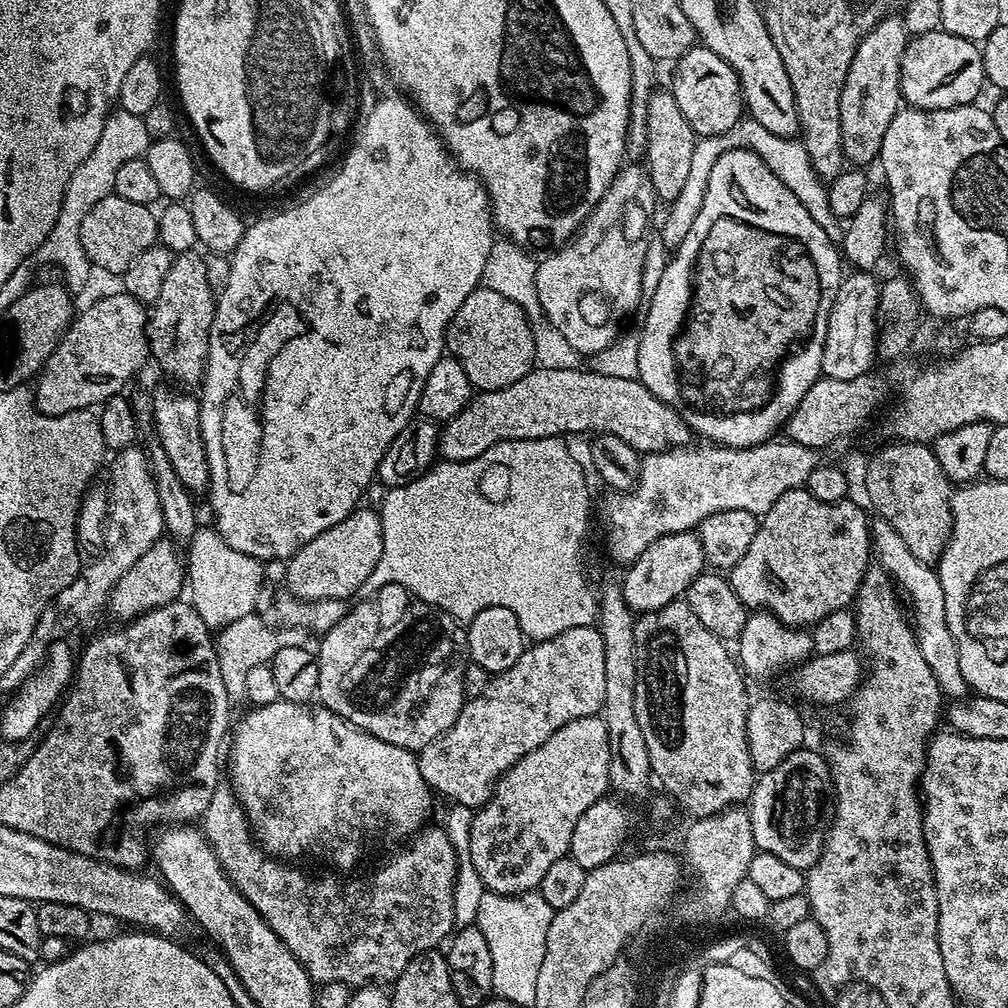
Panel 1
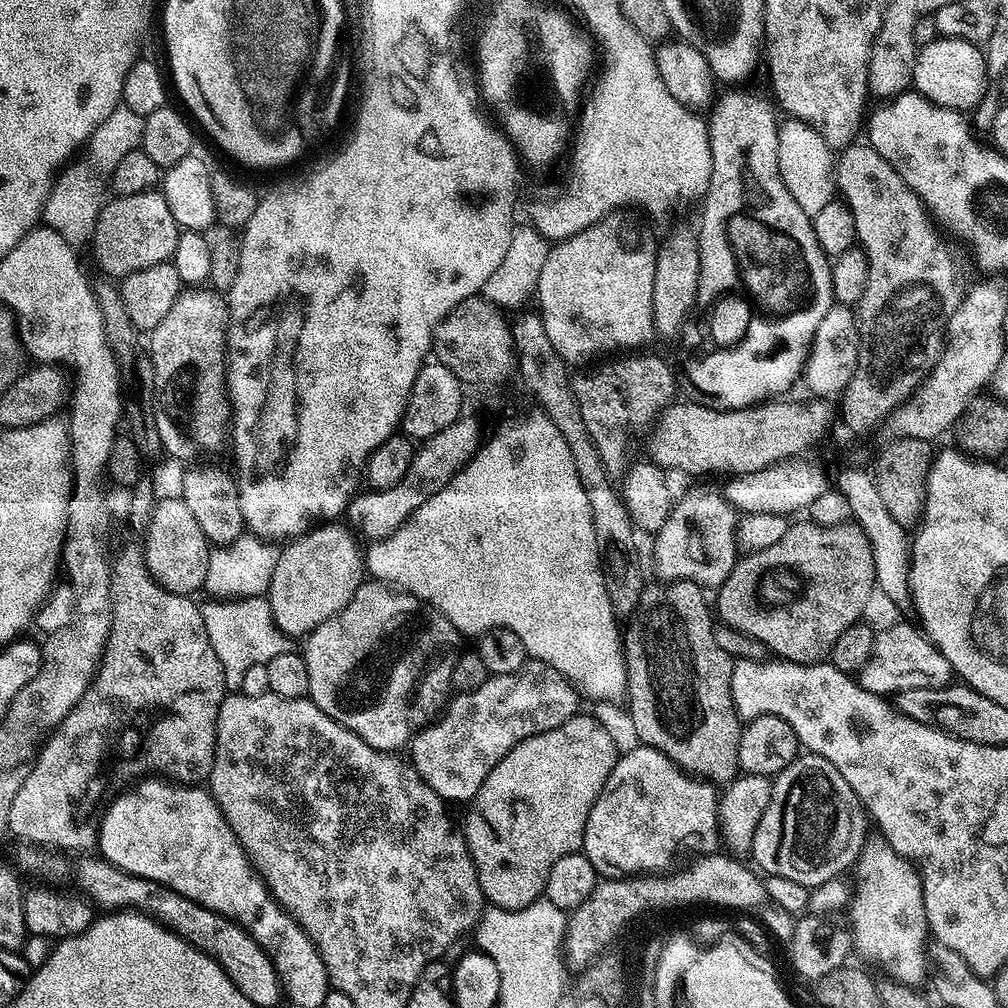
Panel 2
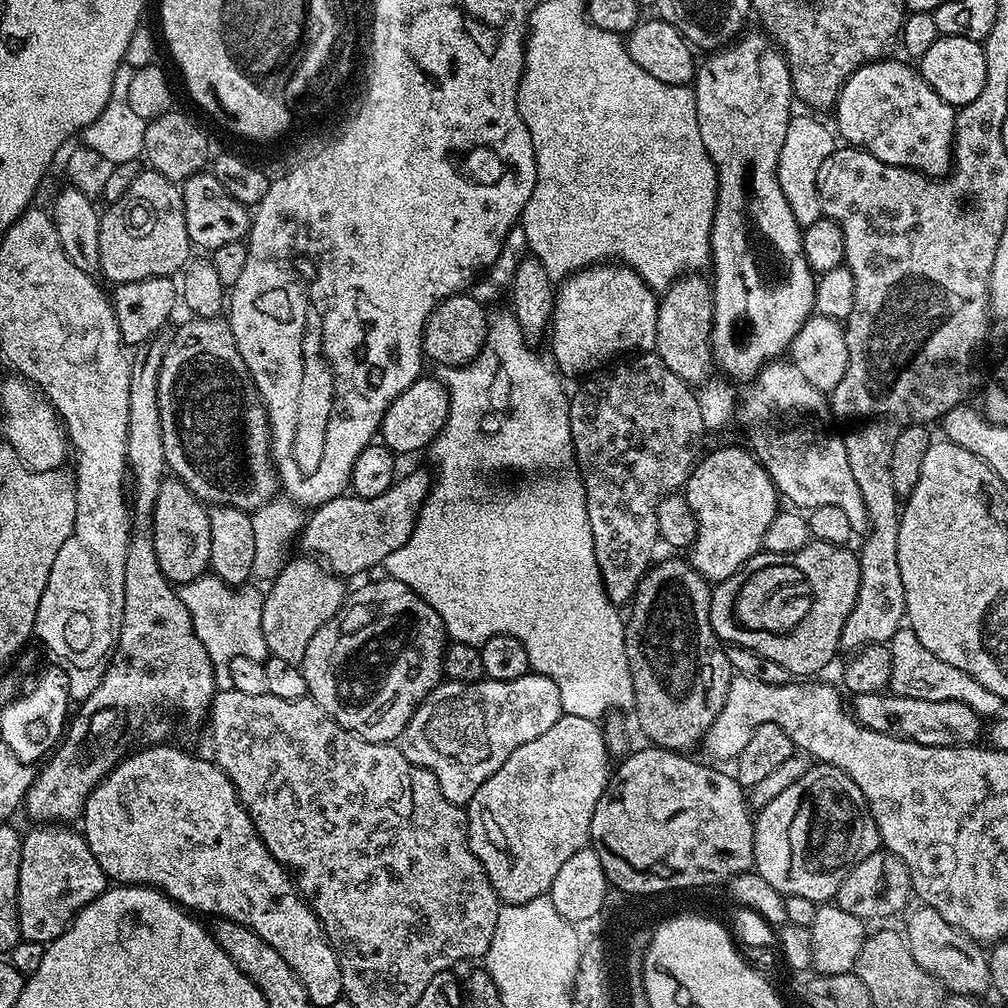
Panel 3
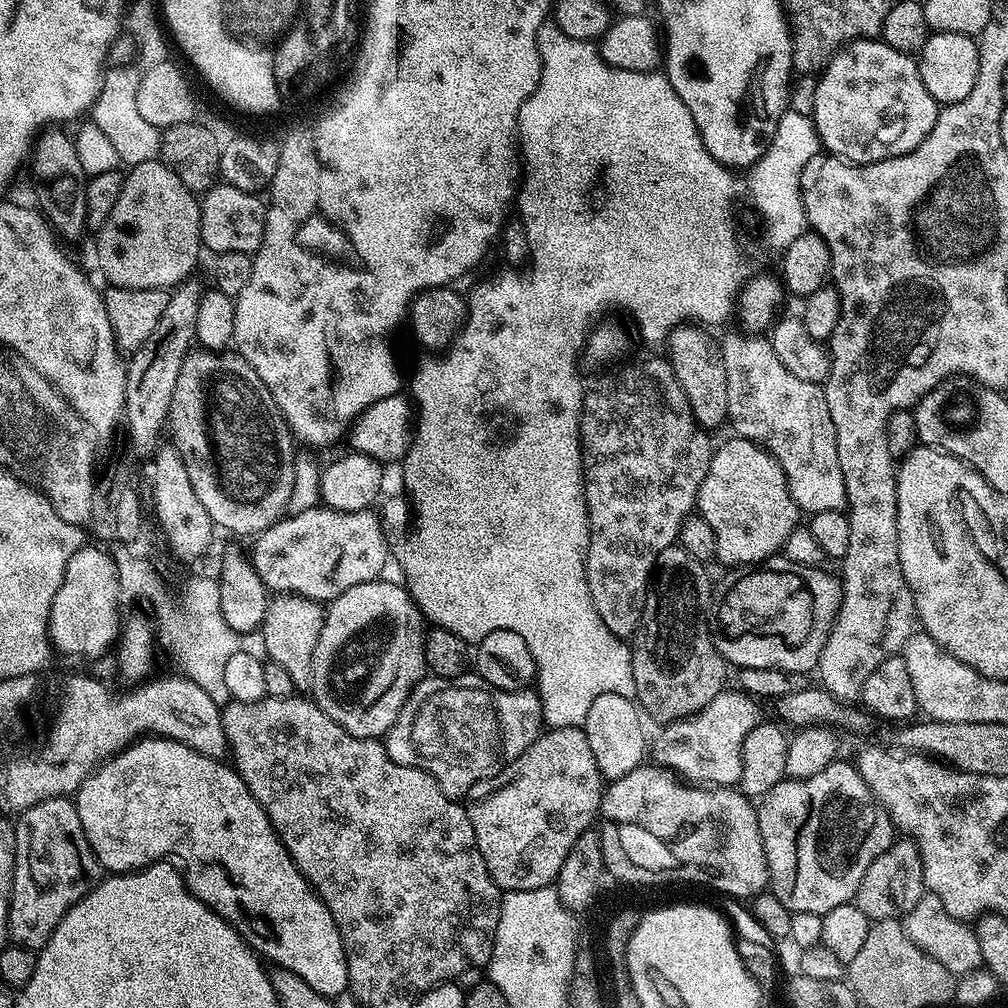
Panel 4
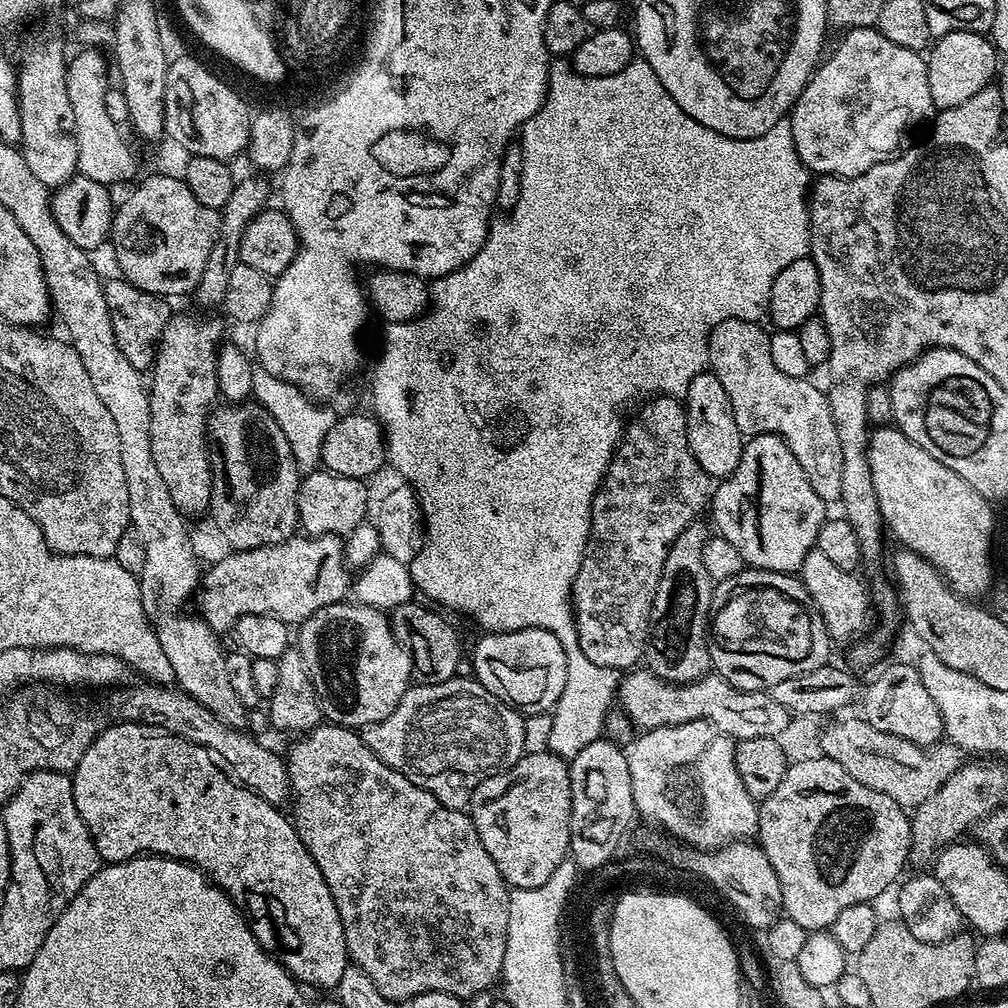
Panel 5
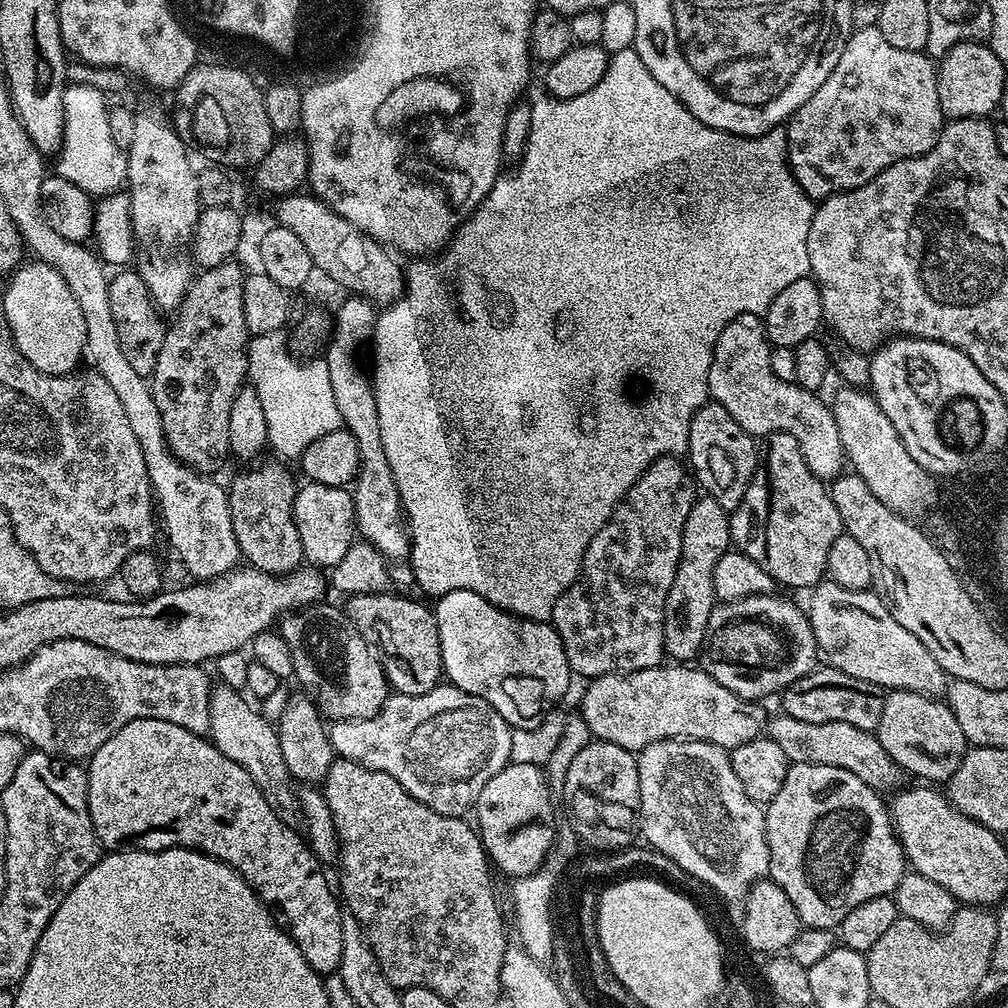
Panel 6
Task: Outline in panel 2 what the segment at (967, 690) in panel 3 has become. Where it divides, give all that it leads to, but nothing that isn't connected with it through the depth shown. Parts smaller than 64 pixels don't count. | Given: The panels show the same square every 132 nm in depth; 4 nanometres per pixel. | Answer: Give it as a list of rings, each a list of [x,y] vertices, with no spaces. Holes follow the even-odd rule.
[[[892,624],[876,632],[872,656],[858,672],[858,683],[866,690],[888,698],[891,692],[908,692],[911,688],[944,688],[948,679],[953,679],[950,662],[946,662],[935,644],[912,624]]]

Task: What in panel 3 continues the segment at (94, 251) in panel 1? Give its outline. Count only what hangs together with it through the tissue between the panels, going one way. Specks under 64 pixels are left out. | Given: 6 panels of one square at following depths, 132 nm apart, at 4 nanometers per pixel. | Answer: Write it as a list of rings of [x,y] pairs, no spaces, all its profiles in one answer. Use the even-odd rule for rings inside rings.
[[[141,170],[134,182],[130,182],[130,190],[126,190],[126,194],[118,198],[118,202],[103,209],[98,230],[98,254],[100,276],[108,279],[109,285],[138,282],[142,278],[175,277],[189,263],[190,241],[186,234],[186,210],[180,189],[181,185],[177,181],[151,170]]]

